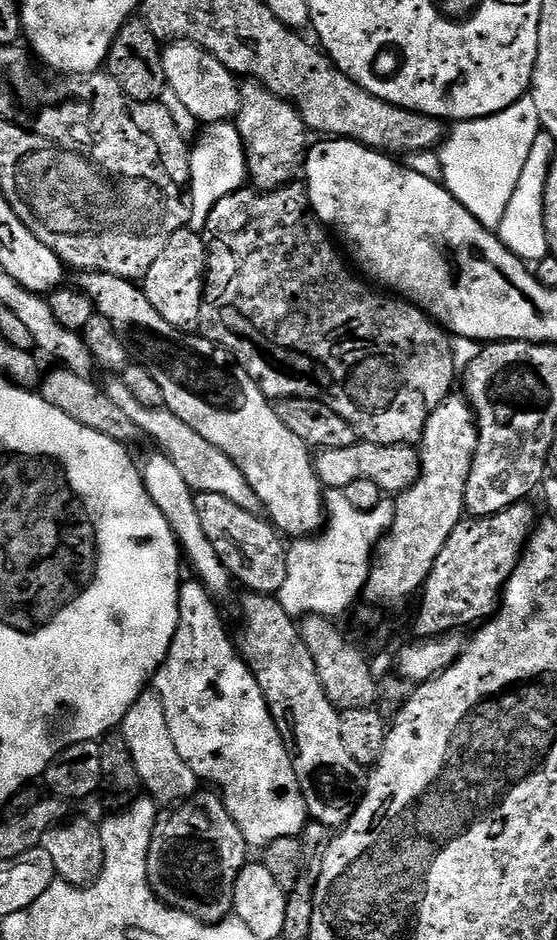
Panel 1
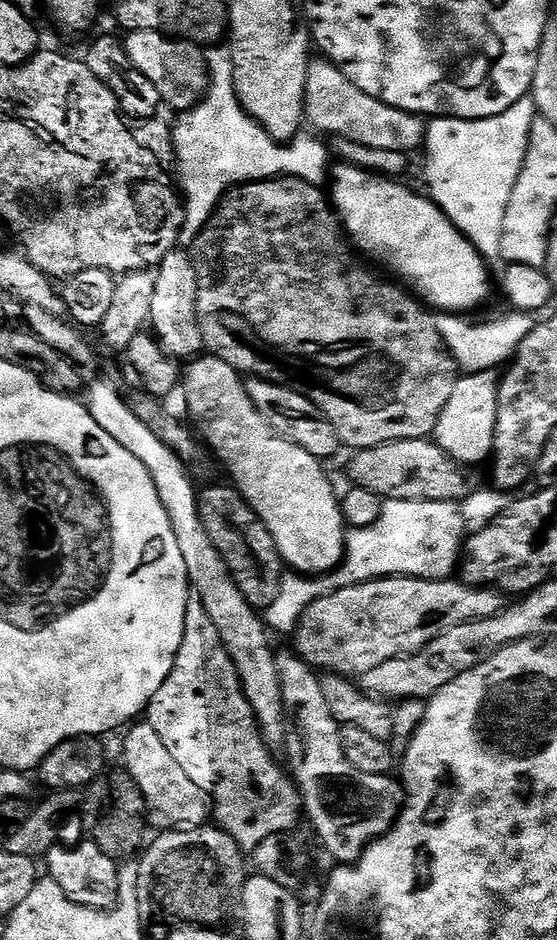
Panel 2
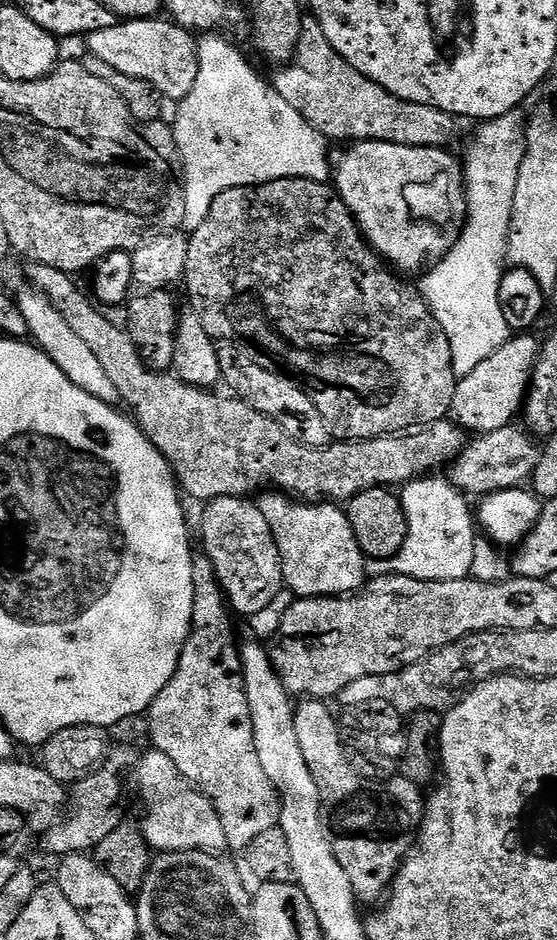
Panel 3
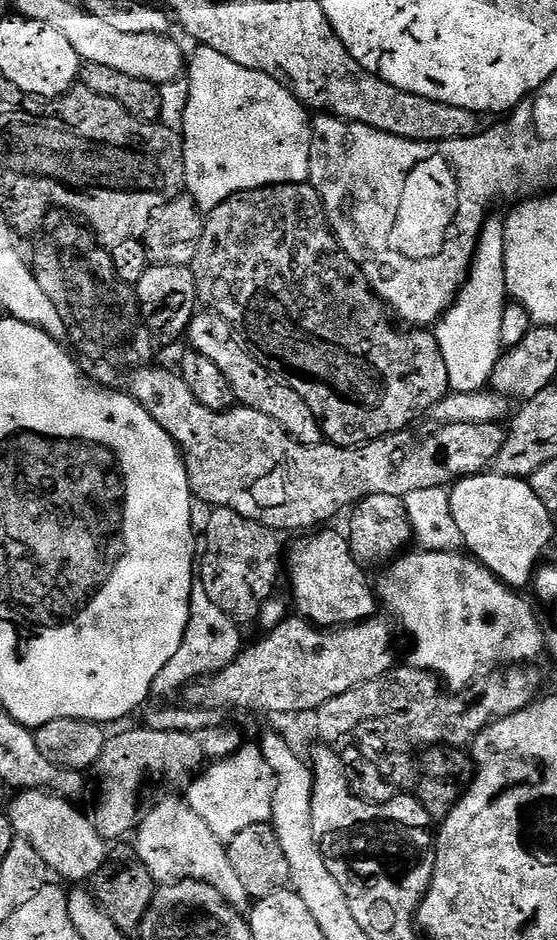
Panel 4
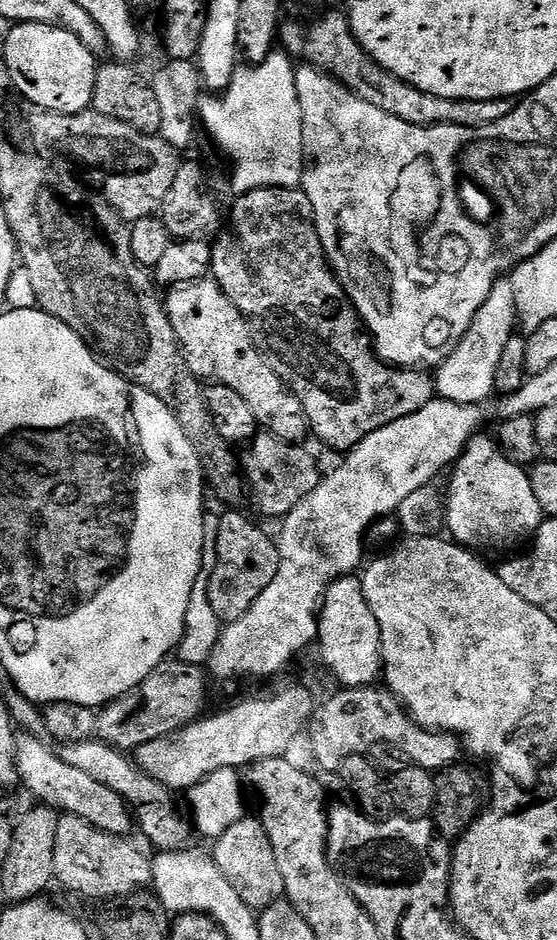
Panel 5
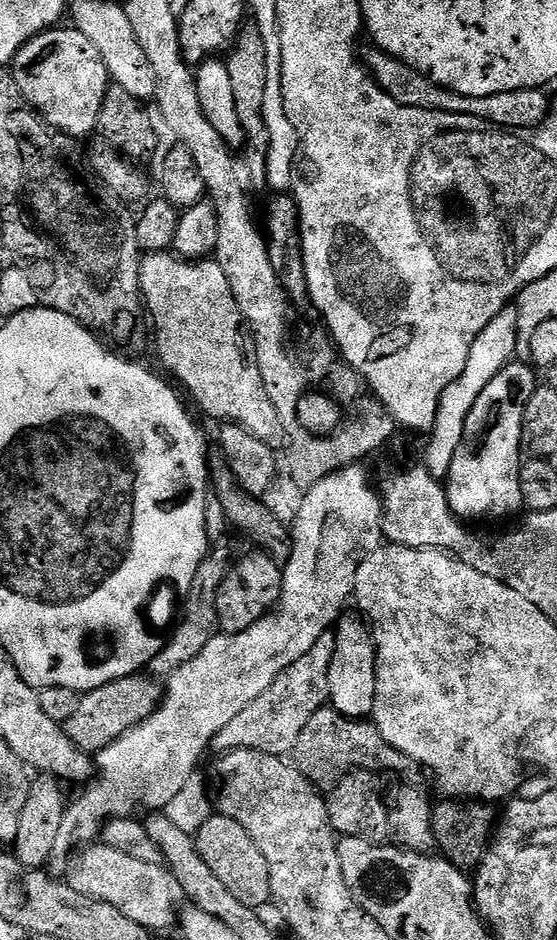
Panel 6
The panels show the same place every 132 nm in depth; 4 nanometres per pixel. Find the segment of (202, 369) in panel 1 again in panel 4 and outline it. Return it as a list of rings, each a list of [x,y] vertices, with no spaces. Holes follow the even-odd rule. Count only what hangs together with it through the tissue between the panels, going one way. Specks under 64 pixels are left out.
[[[320,530],[315,534],[309,535],[307,538],[309,540],[304,540],[300,545],[297,546],[296,549],[292,552],[292,557],[287,557],[286,560],[286,568],[292,571],[292,592],[296,595],[296,608],[301,617],[306,620],[311,620],[313,624],[316,625],[317,628],[339,628],[341,626],[347,626],[349,624],[358,624],[365,620],[371,620],[373,617],[377,615],[376,608],[378,609],[378,596],[374,591],[373,585],[372,588],[368,585],[368,580],[364,575],[366,575],[365,569],[356,561],[352,556],[352,551],[350,550],[350,546],[348,545],[347,539],[343,535],[340,536],[336,532],[324,532],[328,530]]]

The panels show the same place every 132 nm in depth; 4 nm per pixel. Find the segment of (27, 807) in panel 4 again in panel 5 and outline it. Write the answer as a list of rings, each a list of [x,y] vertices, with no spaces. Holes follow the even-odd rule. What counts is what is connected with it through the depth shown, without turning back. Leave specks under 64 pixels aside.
[[[61,815],[54,842],[55,879],[80,896],[107,902],[147,889],[152,883],[152,860],[144,857],[132,842],[122,836],[106,834],[77,816]]]

